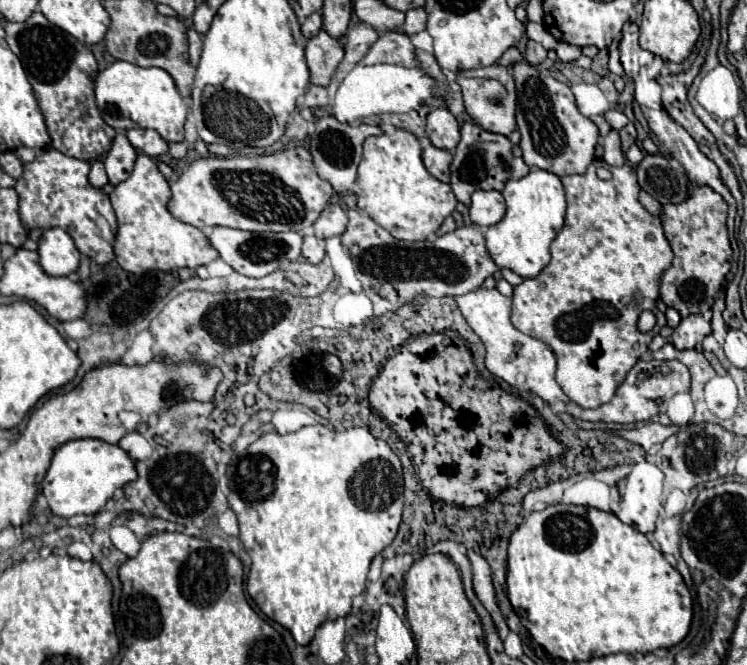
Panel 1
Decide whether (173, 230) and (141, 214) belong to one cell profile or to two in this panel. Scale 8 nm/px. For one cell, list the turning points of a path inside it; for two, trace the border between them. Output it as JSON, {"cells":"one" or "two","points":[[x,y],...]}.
{"cells":"one","points":[[155,224]]}

